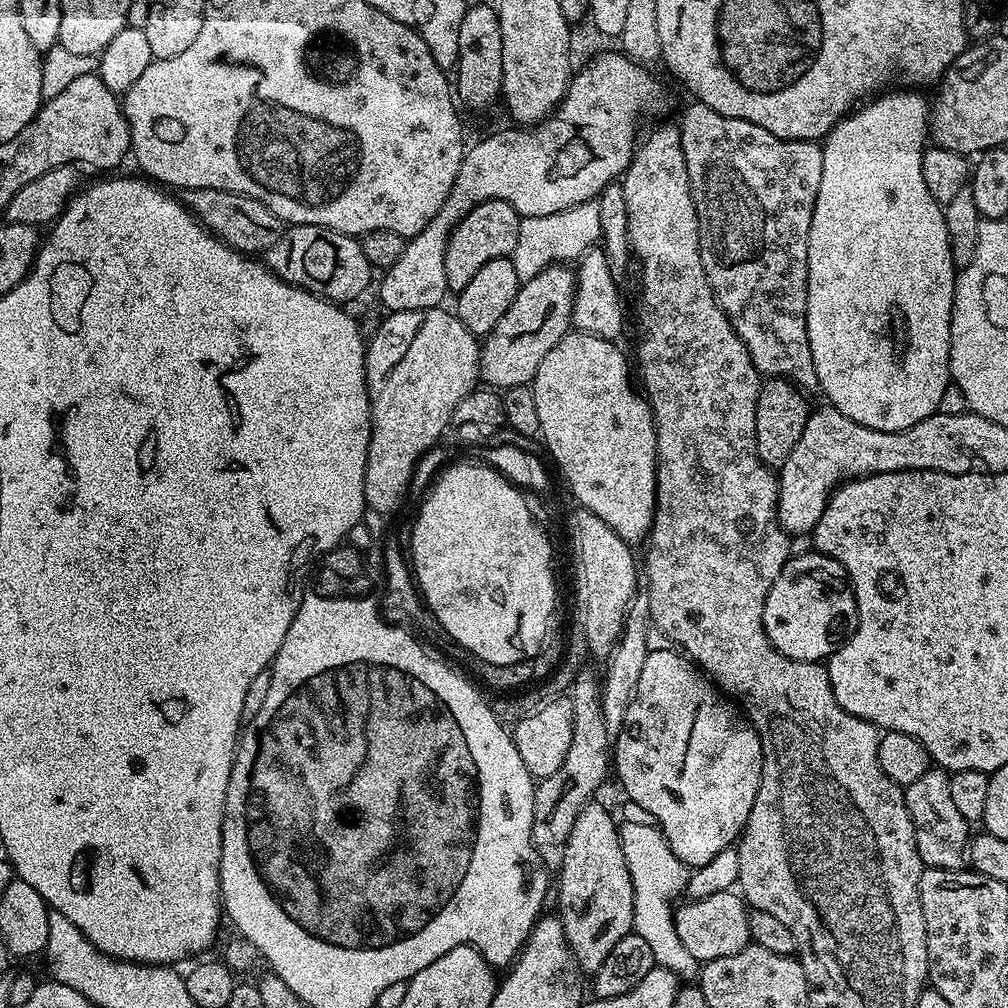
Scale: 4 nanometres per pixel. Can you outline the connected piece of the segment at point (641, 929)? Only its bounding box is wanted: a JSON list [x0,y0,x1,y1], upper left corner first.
[619,820,702,982]

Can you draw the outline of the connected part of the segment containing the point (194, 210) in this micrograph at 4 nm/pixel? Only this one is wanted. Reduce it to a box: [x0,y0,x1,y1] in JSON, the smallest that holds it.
[182,188,286,254]

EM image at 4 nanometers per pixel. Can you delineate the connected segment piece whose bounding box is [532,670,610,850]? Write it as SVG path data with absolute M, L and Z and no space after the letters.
M589 670L576 675L570 689L572 713L574 714L574 738L570 738L570 751L562 766L554 770L545 780L535 785L534 822L532 823L532 841L537 848L559 849L567 840L578 814L593 799L592 796L604 784L610 772L610 737L606 730L606 718L602 716L602 684L598 676Z

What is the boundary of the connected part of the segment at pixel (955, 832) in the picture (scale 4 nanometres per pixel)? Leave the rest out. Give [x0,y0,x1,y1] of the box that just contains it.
[904,766,970,869]

